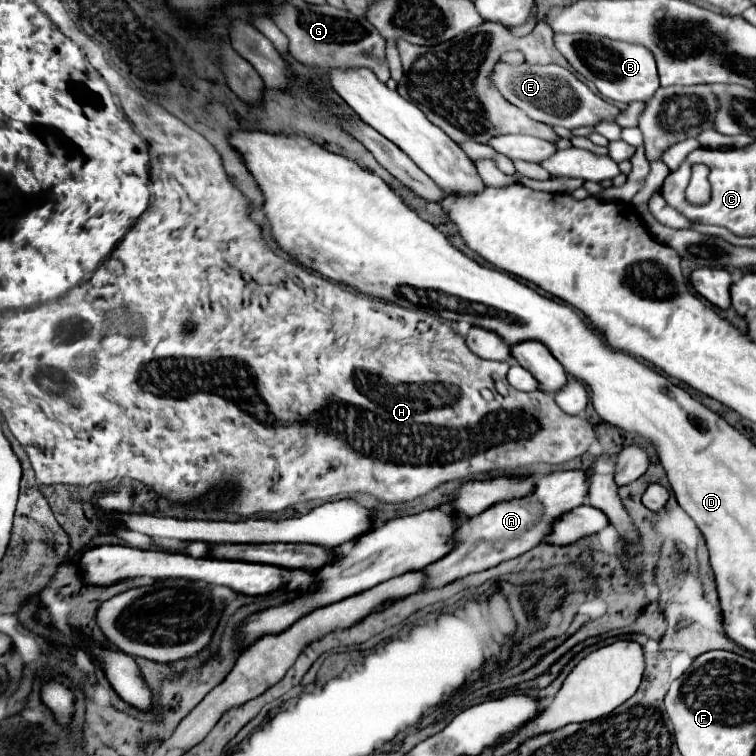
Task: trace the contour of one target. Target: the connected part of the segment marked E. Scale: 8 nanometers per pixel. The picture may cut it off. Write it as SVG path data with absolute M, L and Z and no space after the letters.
M499 59L491 71L491 85L507 99L511 105L519 107L531 119L545 125L561 125L567 129L597 125L601 121L615 121L619 109L601 97L597 97L583 81L579 81L569 69L561 65L531 65L527 61L511 65Z

